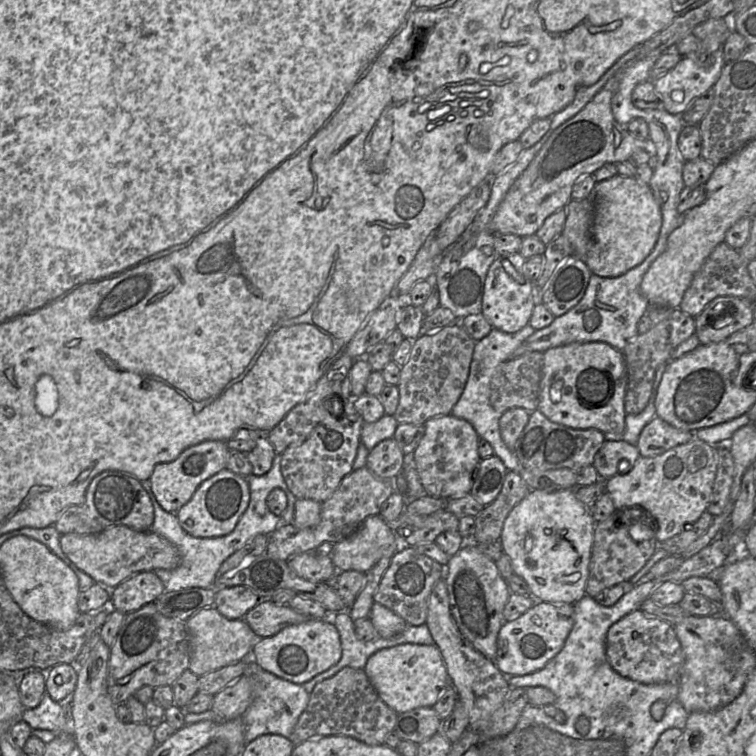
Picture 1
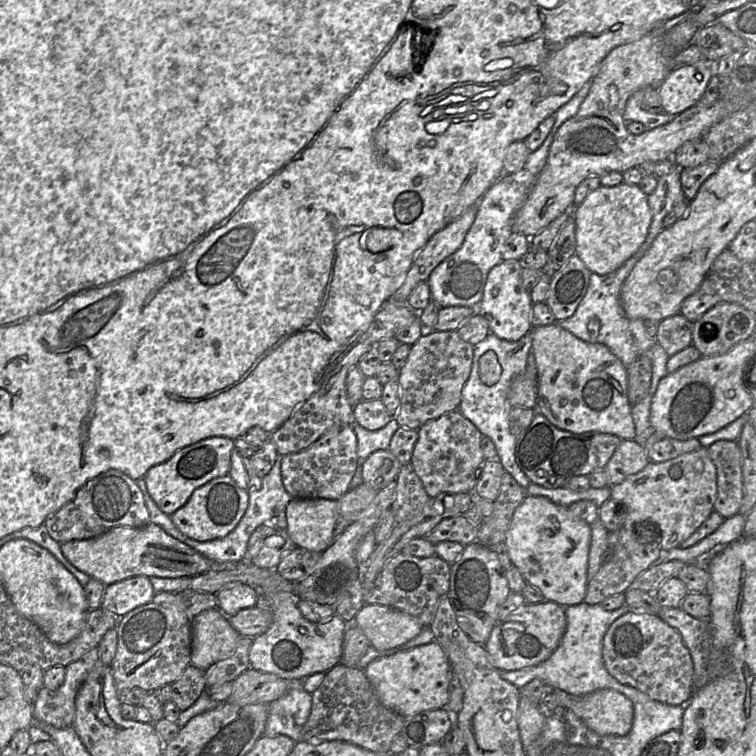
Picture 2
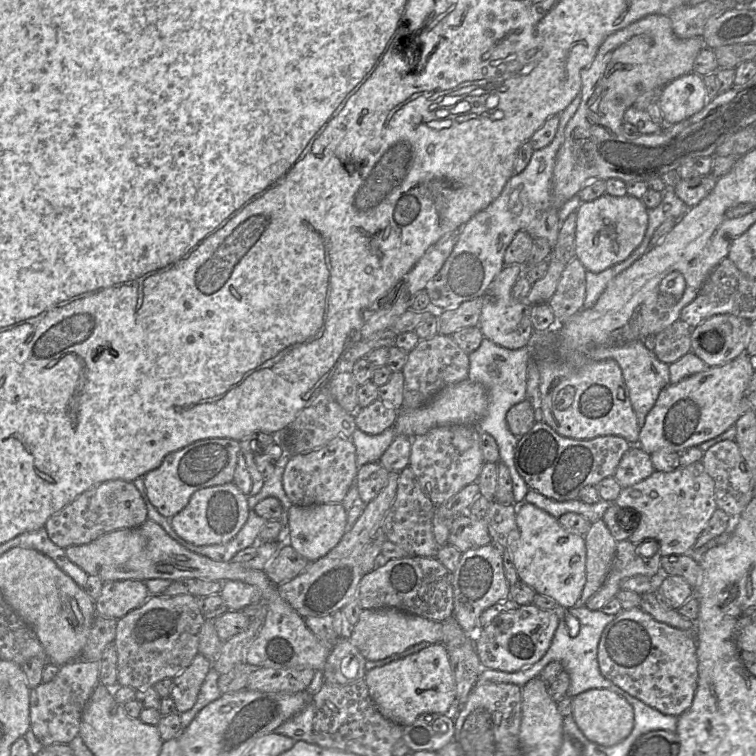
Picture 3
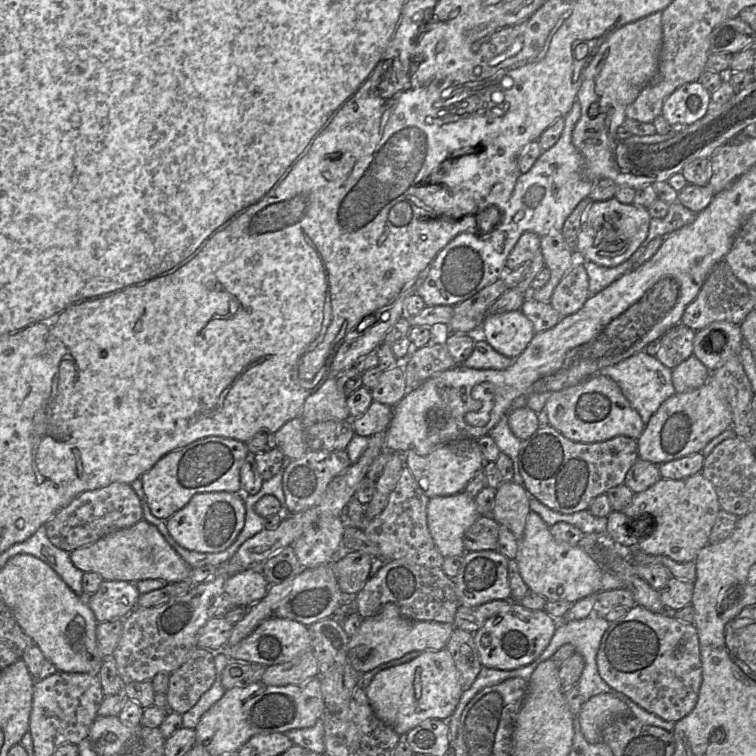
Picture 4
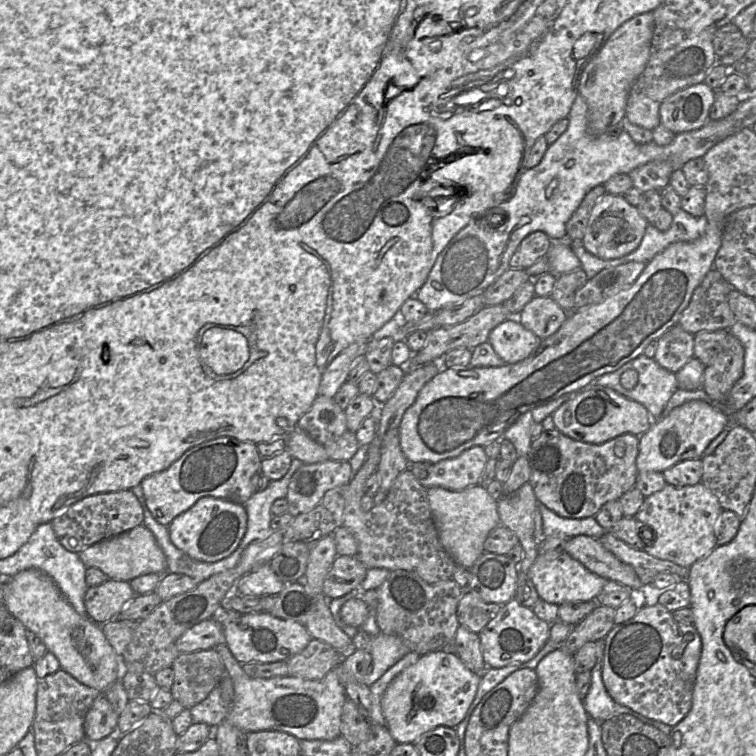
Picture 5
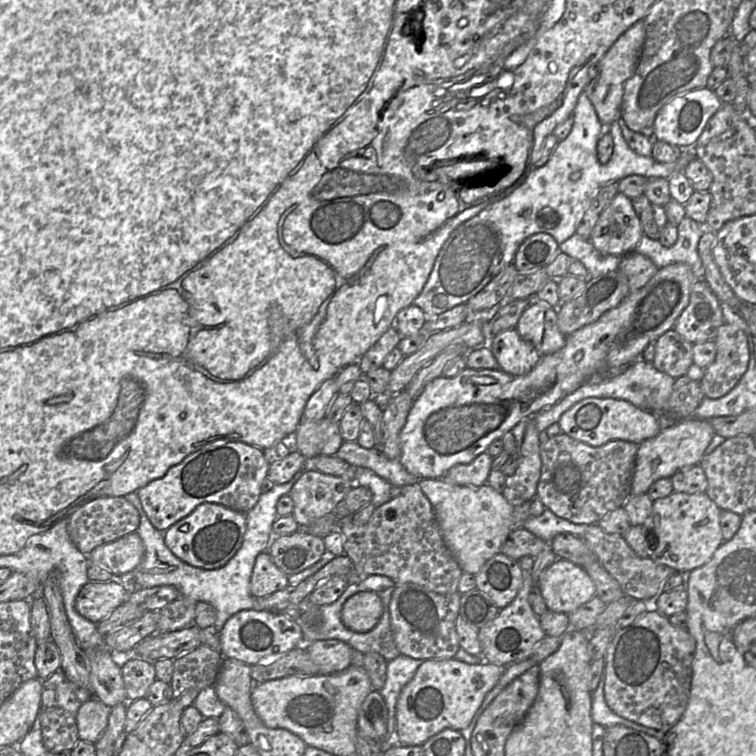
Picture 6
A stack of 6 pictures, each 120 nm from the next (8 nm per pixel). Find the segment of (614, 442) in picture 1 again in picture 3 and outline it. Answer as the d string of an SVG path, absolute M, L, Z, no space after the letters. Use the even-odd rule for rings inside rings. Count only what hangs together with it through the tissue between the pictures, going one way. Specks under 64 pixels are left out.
M637 444L624 453L614 477L622 488L626 488L648 478L654 471L650 454Z

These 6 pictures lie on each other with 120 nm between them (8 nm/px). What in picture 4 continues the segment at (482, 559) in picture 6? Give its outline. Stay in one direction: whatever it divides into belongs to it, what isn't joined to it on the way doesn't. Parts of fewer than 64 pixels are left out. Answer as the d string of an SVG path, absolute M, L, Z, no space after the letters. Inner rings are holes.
M466 492L429 498L427 523L430 534L445 557L463 556L463 537L480 516L475 498Z

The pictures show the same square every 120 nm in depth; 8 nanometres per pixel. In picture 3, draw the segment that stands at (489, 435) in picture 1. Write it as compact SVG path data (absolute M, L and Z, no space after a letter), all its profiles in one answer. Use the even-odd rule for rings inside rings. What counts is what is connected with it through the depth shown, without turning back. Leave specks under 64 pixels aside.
M483 338L479 348L469 354L468 379L481 384L487 392L488 408L486 414L478 422L477 427L481 432L491 435L498 445L500 459L509 469L513 481L513 494L516 503L524 503L530 488L520 476L515 465L515 451L518 439L511 433L506 421L509 409L527 398L527 366L531 357L530 346L511 350Z

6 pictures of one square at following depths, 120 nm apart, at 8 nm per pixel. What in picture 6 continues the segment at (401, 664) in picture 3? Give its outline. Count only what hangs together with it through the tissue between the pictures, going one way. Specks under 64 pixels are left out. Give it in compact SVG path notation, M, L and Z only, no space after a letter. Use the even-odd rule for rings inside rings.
M456 658L424 660L414 678L399 695L396 704L396 743L403 746L422 746L445 729L461 731L468 727L506 667L486 661L472 665Z

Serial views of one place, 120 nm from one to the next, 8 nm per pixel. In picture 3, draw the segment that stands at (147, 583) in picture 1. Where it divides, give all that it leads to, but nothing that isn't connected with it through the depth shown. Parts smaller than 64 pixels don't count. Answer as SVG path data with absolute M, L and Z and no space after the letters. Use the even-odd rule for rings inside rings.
M126 579L104 582L95 600L96 614L120 619L131 610L140 607L150 596L141 580Z

